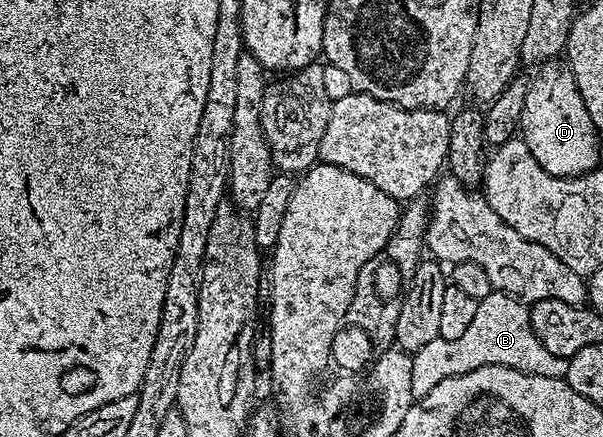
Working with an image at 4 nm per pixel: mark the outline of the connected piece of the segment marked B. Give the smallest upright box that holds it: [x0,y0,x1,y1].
[413,291,569,399]

